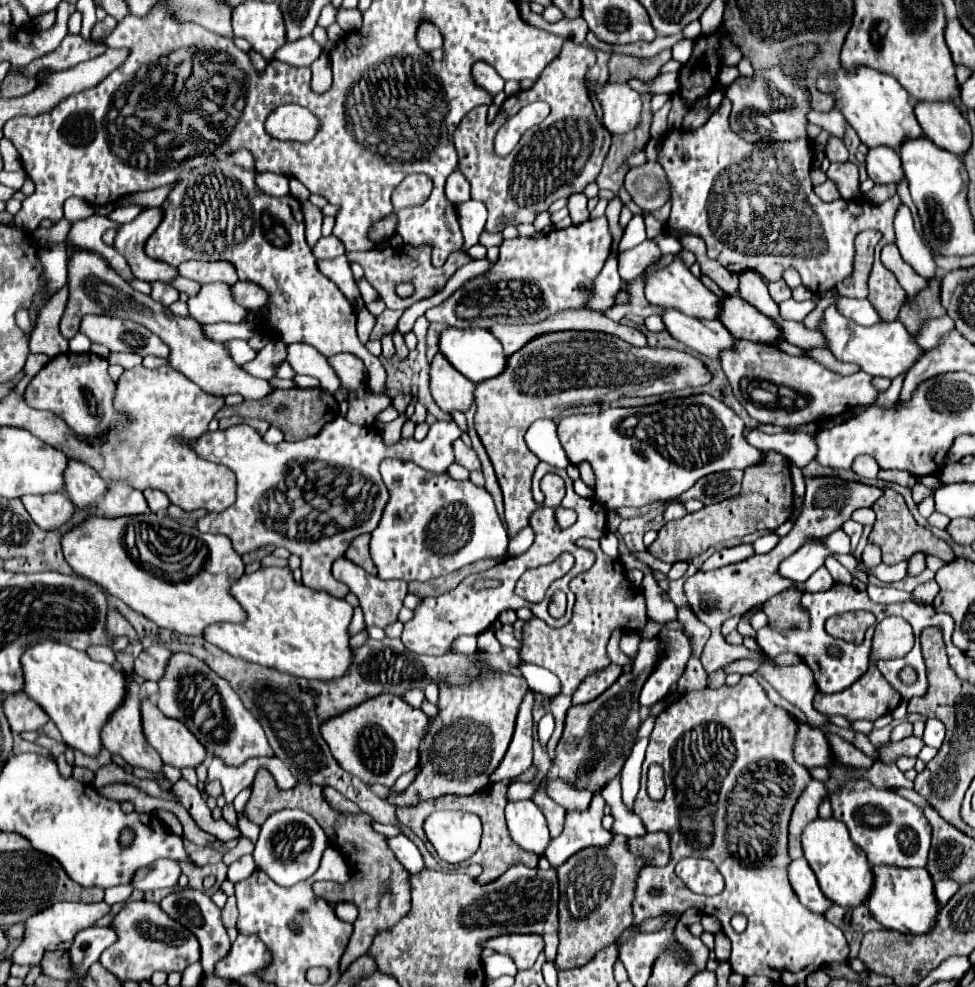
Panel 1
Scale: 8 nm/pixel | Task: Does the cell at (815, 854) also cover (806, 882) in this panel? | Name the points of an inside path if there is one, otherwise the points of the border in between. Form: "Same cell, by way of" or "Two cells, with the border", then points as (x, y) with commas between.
Two cells, with the border (803, 858), (806, 858), (806, 861), (808, 861), (808, 865), (810, 865), (814, 875), (817, 877), (822, 893), (832, 901), (832, 904)

